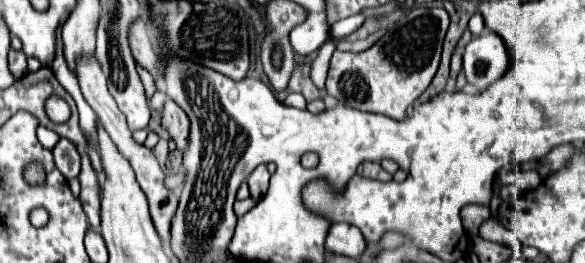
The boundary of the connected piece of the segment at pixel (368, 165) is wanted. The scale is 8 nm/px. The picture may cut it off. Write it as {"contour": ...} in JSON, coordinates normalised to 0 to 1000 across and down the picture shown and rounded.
{"contour":[[[621,616],[621,624],[614,624],[610,654],[624,677],[641,677],[641,684],[655,684],[655,692],[668,684],[668,662],[658,654],[648,616]]]}

